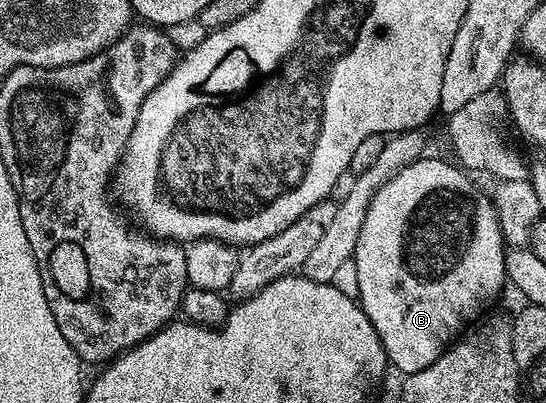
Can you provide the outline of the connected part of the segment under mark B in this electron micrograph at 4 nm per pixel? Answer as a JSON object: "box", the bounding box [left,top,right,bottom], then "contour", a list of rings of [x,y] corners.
{"box":[352,158,508,374],"contour":[[[423,158],[414,164],[409,164],[404,170],[400,170],[400,174],[392,177],[372,198],[372,202],[368,206],[368,214],[364,214],[364,226],[360,226],[360,238],[356,238],[356,250],[352,261],[354,280],[358,283],[356,299],[361,304],[364,314],[368,314],[368,318],[384,346],[387,361],[393,367],[395,364],[402,374],[419,372],[424,370],[424,366],[432,366],[432,362],[436,362],[436,358],[440,358],[440,354],[444,354],[446,349],[459,339],[463,329],[473,325],[483,315],[481,312],[501,294],[502,284],[507,283],[506,249],[508,245],[502,239],[498,212],[494,208],[493,199],[482,200],[481,190],[470,181],[471,173],[463,170],[457,163],[447,160]]]}

